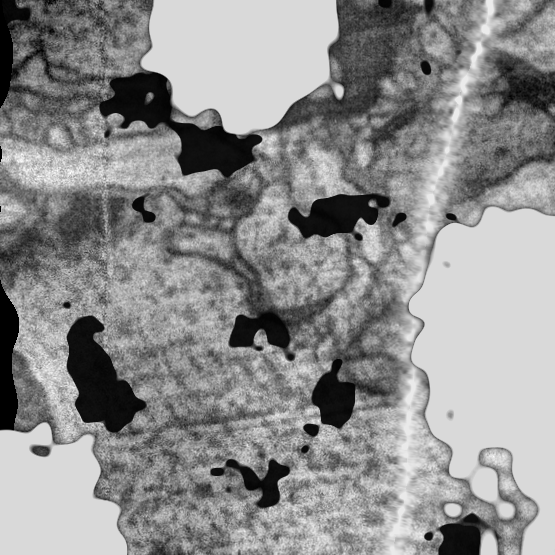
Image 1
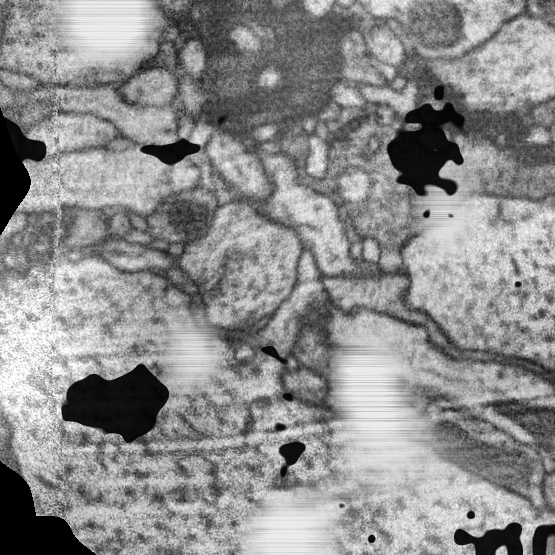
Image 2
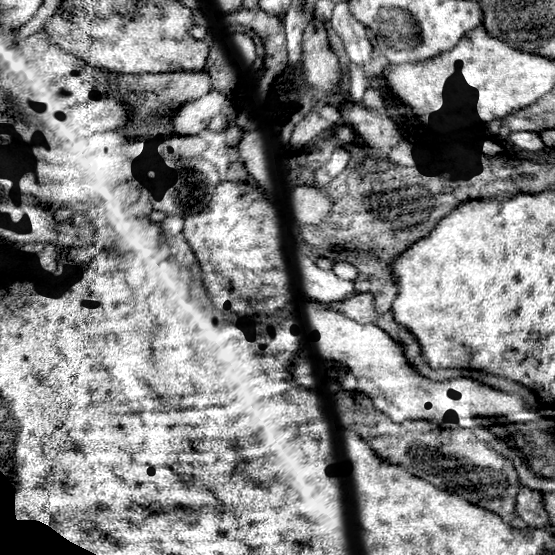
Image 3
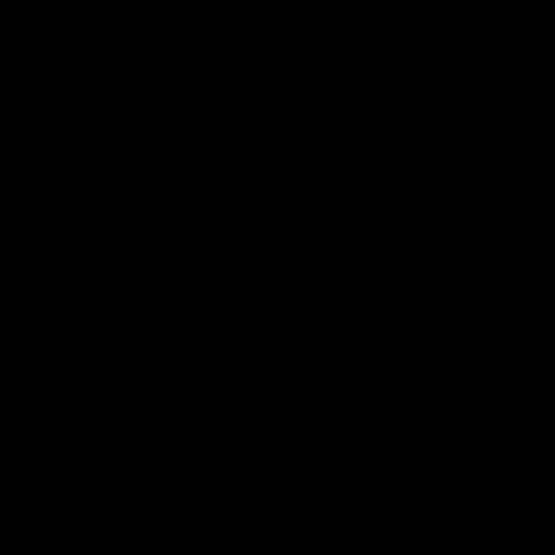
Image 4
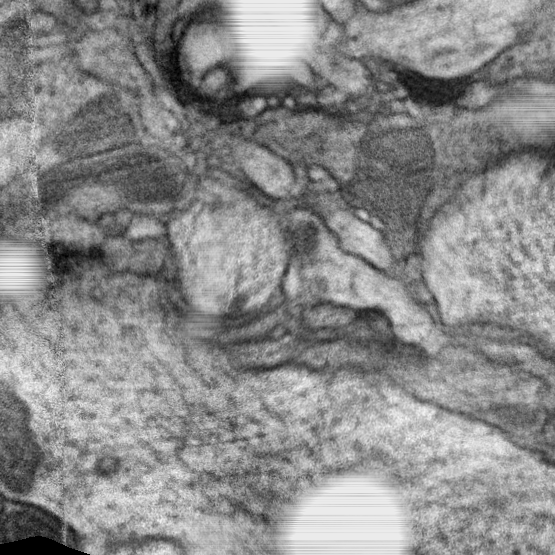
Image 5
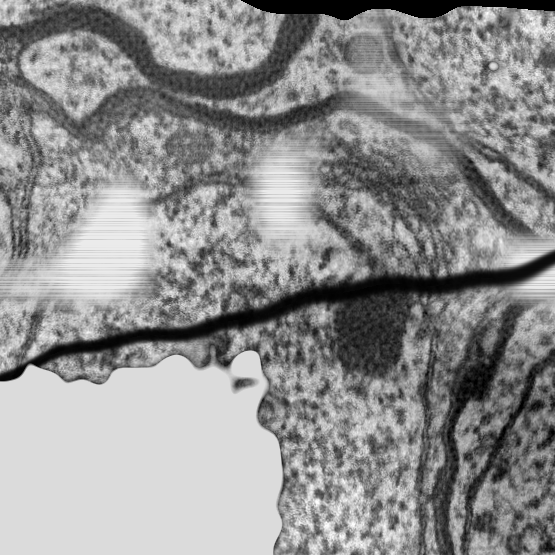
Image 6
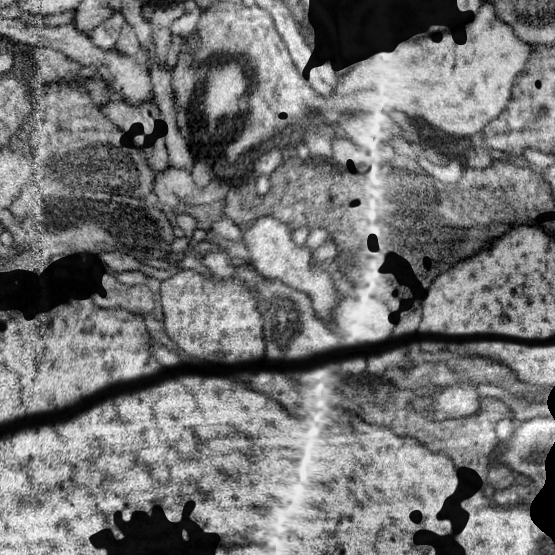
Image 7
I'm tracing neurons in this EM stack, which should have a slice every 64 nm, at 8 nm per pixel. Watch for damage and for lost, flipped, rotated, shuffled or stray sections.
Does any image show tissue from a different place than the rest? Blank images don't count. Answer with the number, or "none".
6

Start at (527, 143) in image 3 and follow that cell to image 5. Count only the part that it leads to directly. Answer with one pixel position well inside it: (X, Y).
(545, 88)

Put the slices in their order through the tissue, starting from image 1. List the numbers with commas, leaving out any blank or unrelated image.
1, 2, 3, 5, 7

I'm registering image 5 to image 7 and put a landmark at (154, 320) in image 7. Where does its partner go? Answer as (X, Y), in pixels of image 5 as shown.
(165, 281)

